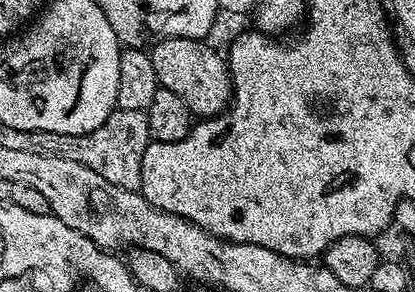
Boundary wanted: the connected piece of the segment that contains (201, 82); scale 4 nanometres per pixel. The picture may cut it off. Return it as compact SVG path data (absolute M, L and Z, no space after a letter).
M166 37L157 40L150 49L160 88L174 91L196 119L218 117L232 103L234 86L225 54L208 43L195 37Z

